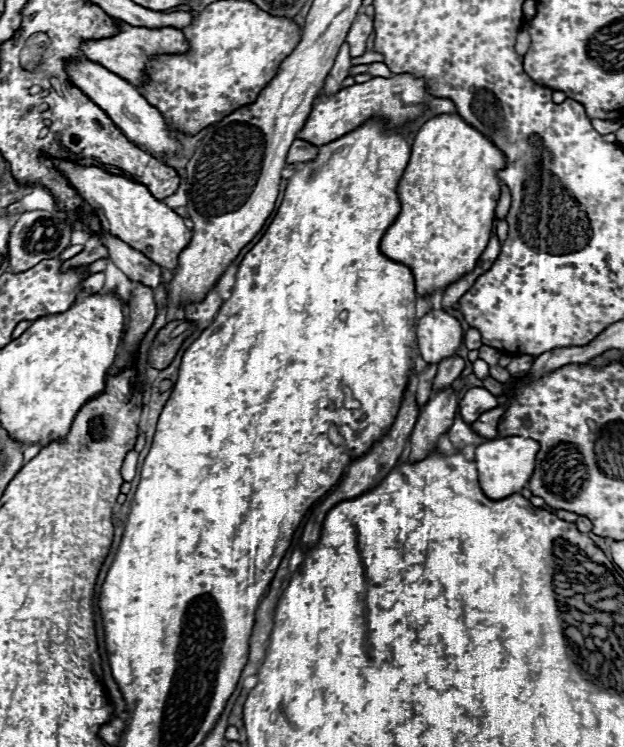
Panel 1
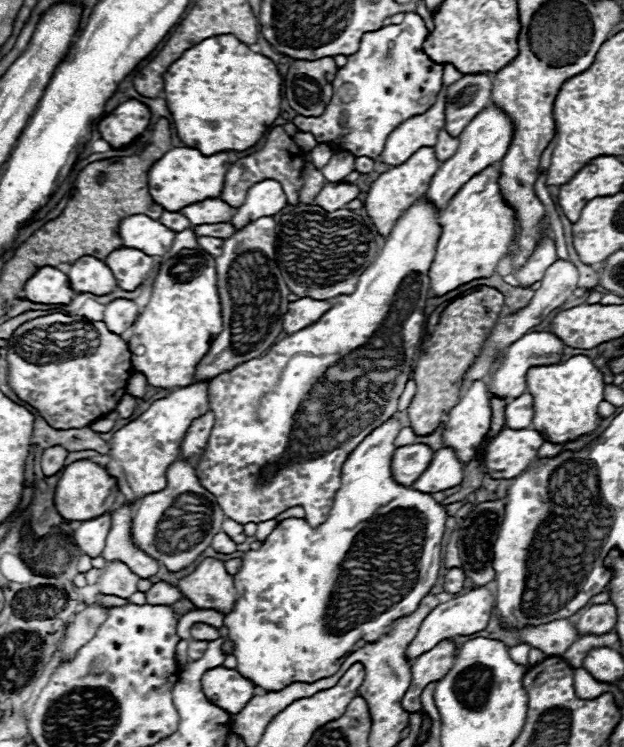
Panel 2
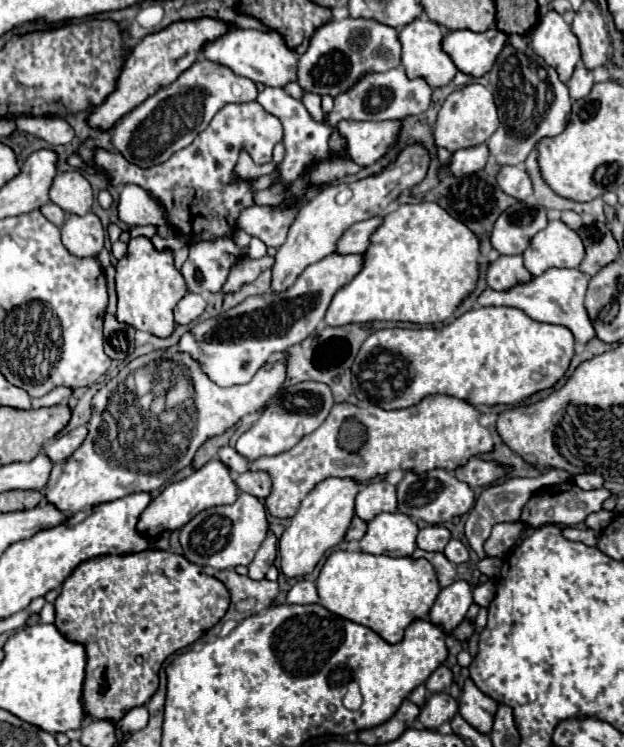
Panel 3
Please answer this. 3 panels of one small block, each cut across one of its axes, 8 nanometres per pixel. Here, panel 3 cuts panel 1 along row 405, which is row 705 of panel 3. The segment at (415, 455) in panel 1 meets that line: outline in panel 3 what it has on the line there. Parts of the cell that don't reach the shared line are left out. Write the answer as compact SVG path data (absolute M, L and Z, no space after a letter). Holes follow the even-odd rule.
M440 692L428 696L418 718L428 730L438 730L440 724L450 722L456 714L458 714L458 702L452 696L448 696L448 692Z

